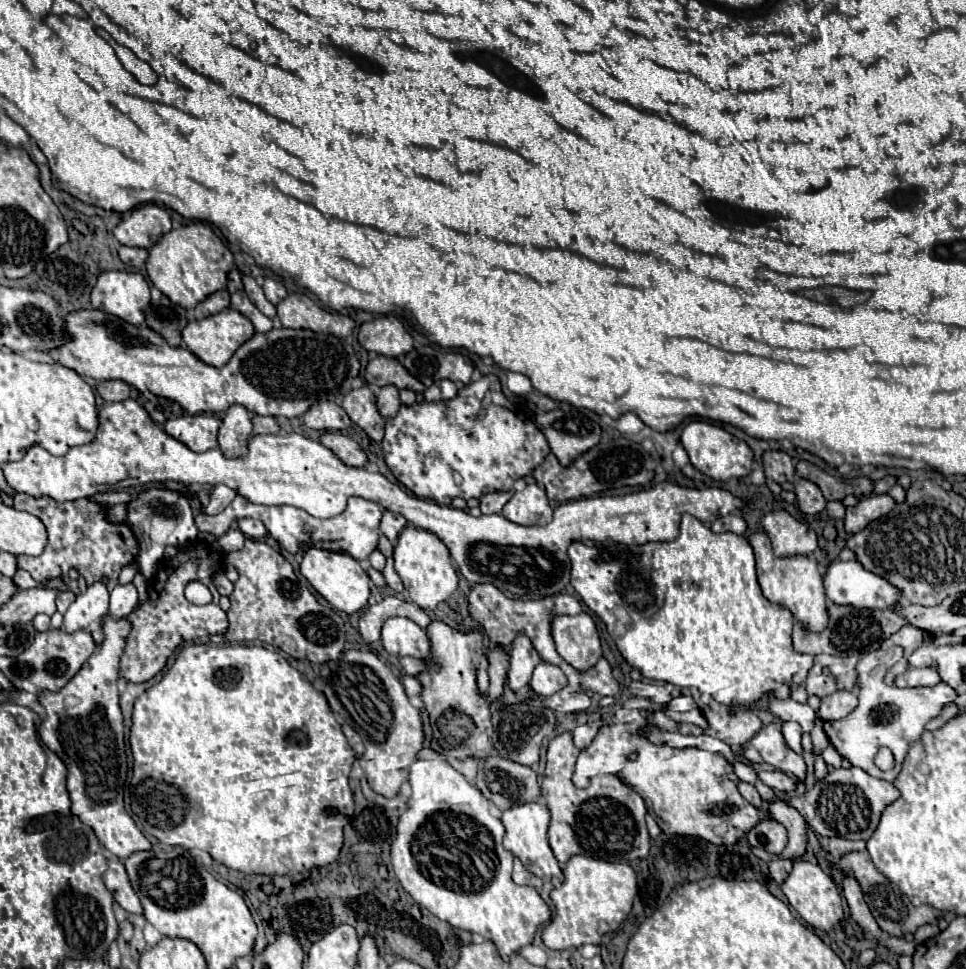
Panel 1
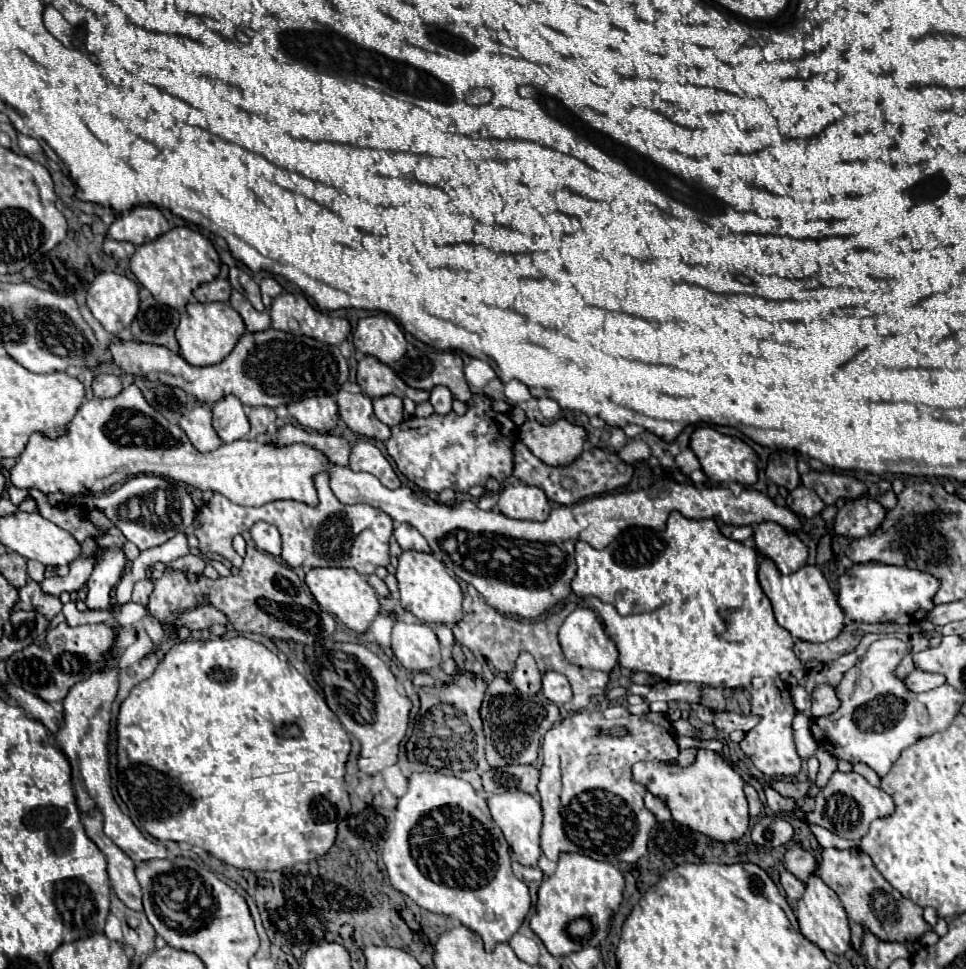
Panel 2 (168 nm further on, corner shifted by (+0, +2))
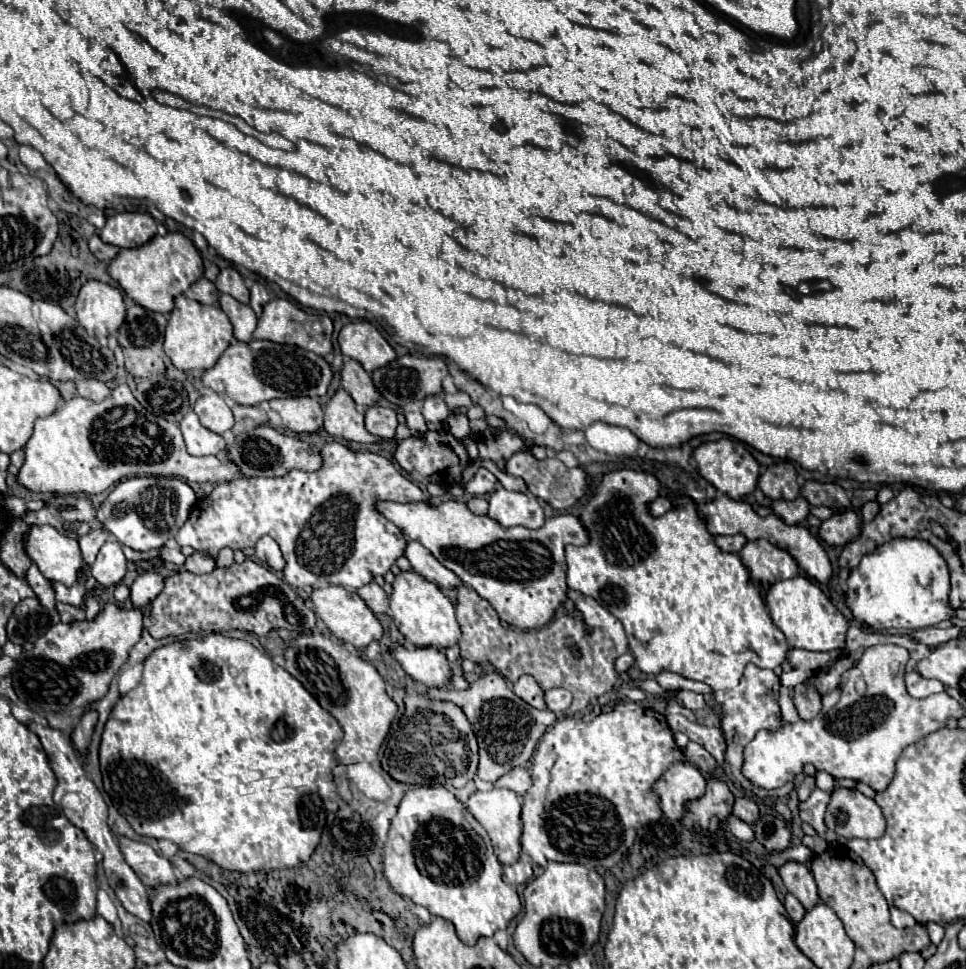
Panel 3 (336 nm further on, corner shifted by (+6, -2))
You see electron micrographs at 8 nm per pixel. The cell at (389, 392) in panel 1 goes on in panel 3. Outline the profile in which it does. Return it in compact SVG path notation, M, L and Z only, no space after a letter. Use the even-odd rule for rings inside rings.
M372 405L366 411L366 429L372 435L378 435L382 439L390 439L396 433L396 411L390 407L382 407L382 405Z

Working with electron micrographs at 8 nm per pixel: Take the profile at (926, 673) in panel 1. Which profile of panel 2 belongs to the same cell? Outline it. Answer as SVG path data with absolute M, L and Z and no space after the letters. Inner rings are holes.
M914 669L908 677L906 677L906 687L914 693L924 693L924 691L930 691L930 689L936 689L940 685L946 683L944 675L936 675L936 673L926 673L926 671L920 671L920 669Z

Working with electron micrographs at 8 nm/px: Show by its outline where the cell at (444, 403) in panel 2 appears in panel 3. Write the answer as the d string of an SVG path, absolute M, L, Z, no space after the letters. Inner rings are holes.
M432 395L430 399L424 401L422 415L424 415L426 421L430 421L430 423L442 423L442 421L446 421L448 413L450 411L448 411L448 407L446 407L446 403L444 403L444 399L440 395Z

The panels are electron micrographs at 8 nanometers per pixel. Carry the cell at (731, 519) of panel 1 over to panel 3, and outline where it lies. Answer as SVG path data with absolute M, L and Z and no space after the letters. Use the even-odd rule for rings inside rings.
M716 535L714 537L716 545L722 549L722 551L728 551L728 553L738 553L744 543L746 543L746 537L744 535L732 535L732 537L724 537L724 535Z

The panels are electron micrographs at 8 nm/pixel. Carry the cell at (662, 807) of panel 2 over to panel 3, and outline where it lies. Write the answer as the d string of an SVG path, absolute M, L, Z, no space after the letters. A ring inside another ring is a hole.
M690 761L674 763L652 787L652 793L658 795L662 813L668 819L680 819L684 813L684 801L696 799L704 793L706 779L700 769Z

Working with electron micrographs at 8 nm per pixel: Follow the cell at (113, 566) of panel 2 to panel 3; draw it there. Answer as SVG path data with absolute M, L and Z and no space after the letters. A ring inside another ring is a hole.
M106 541L98 553L96 563L90 569L90 575L102 587L114 587L122 581L124 573L126 573L126 557L122 553L120 543Z

